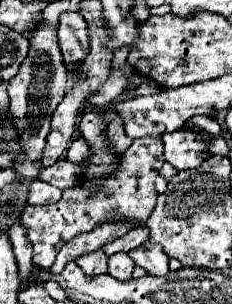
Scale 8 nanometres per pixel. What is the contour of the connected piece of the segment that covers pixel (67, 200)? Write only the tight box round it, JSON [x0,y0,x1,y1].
[21,138,163,270]

